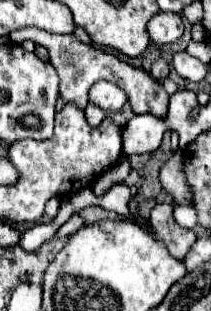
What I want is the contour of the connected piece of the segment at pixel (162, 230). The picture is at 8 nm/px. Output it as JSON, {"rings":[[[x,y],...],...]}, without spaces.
{"rings":[[[173,202],[163,203],[151,211],[151,233],[167,247],[171,257],[183,259],[191,249],[191,245],[195,243],[195,233],[183,227],[177,227],[173,217],[174,206]]]}

